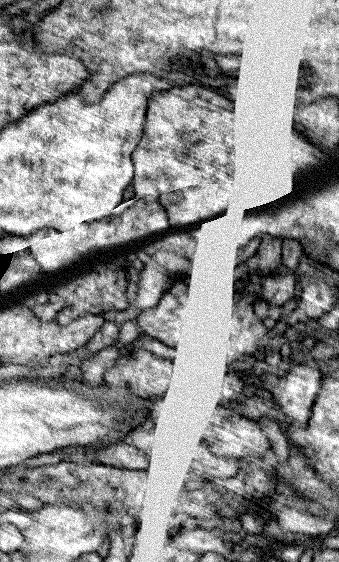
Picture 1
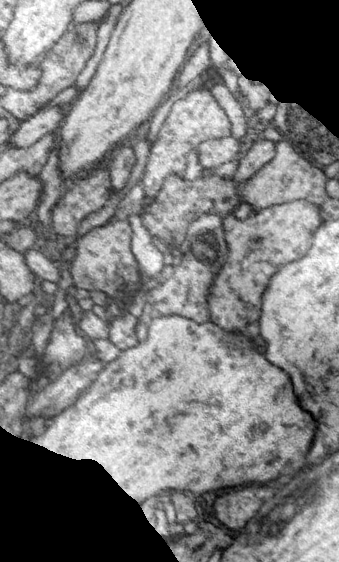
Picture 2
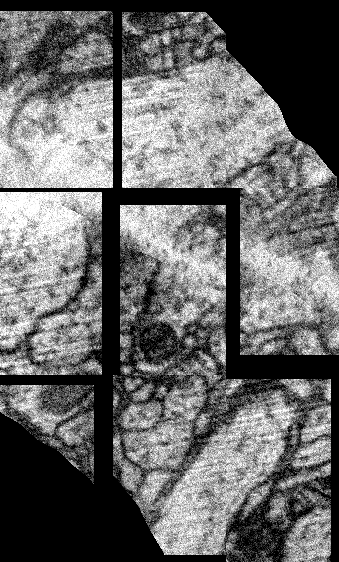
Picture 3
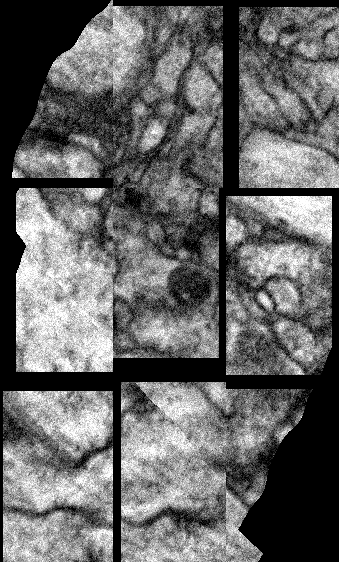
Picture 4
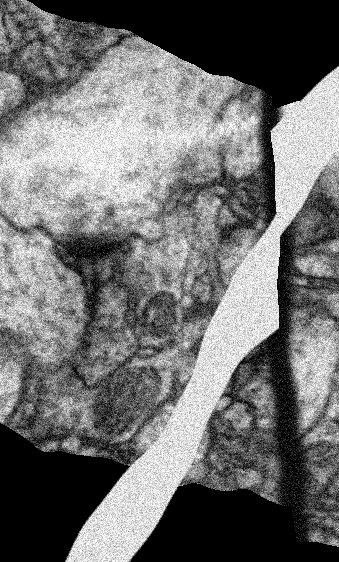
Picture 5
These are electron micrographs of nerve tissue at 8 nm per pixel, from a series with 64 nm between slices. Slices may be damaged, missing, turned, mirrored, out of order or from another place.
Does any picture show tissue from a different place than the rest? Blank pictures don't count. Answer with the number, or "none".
none

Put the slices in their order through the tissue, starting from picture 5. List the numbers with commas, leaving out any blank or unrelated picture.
5, 4, 3, 2, 1

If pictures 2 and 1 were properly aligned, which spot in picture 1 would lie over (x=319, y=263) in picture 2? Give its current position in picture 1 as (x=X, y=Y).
(x=43, y=209)

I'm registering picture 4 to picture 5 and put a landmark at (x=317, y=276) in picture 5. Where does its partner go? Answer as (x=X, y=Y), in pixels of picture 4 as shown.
(x=164, y=132)

